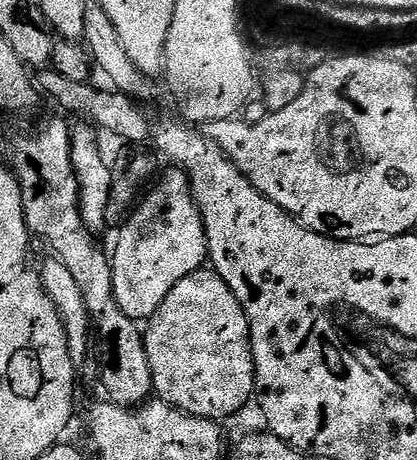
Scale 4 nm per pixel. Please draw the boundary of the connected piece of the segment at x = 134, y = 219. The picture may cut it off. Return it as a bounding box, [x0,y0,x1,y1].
[111,168,209,320]

